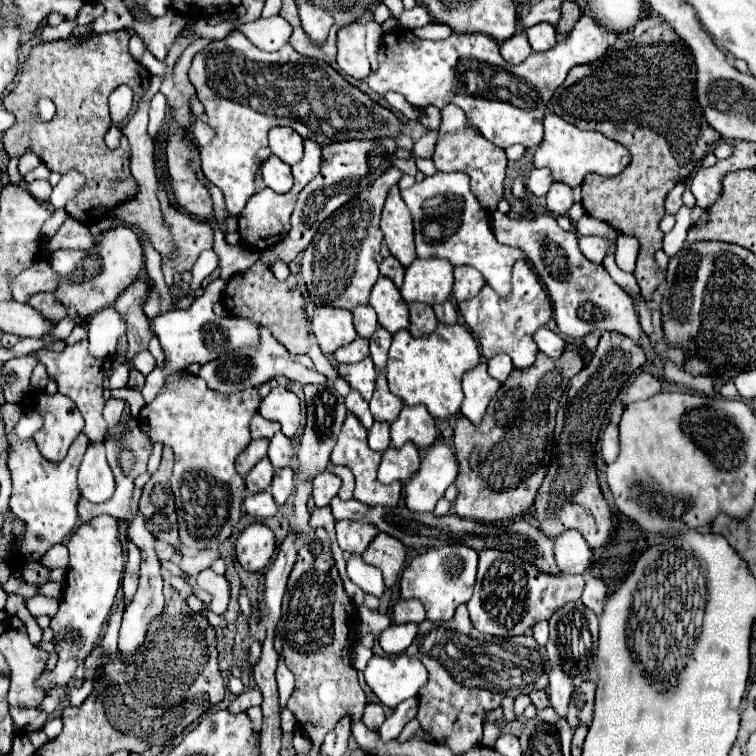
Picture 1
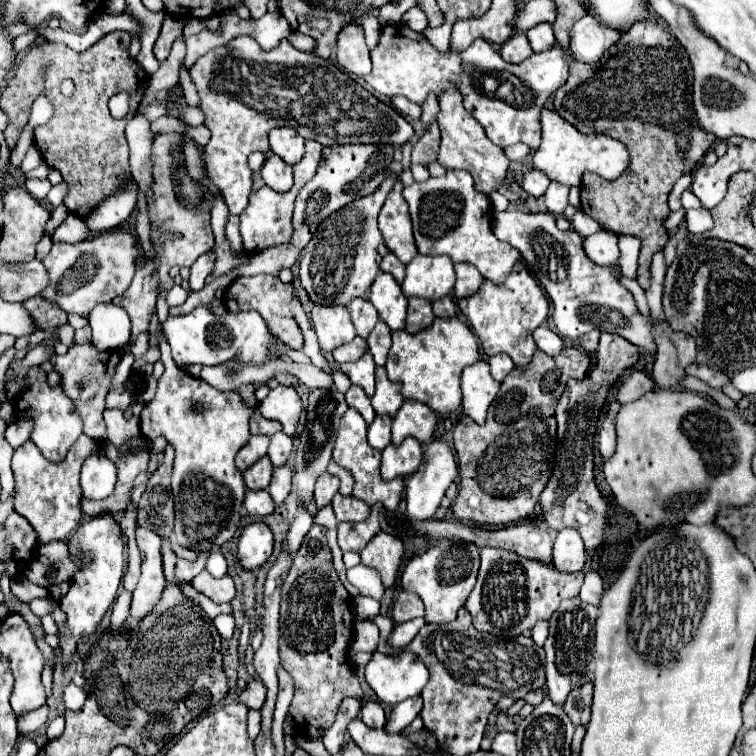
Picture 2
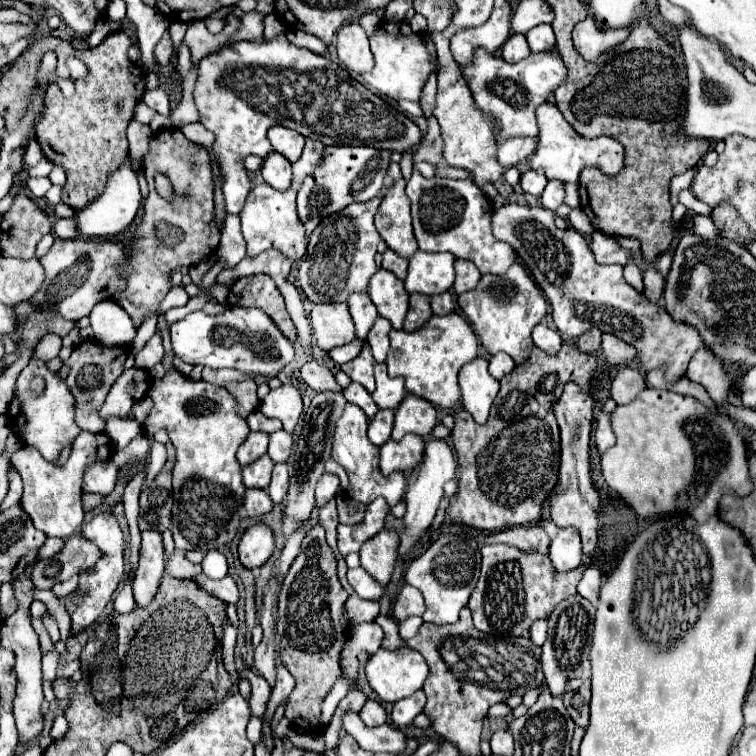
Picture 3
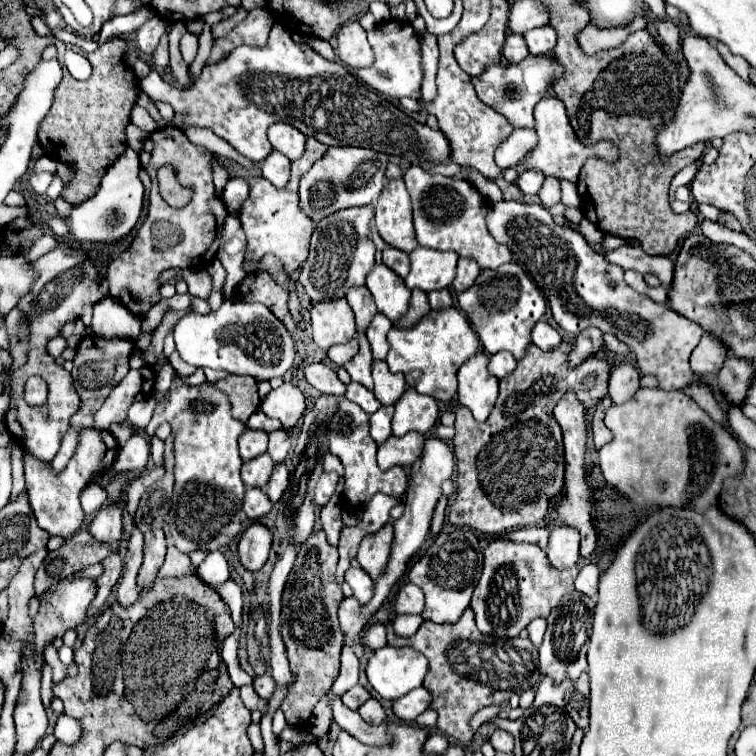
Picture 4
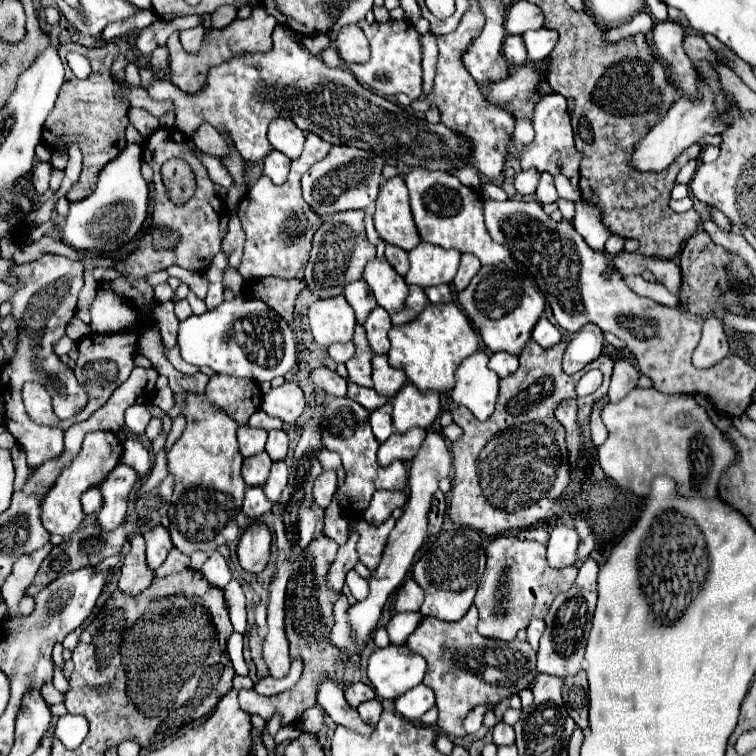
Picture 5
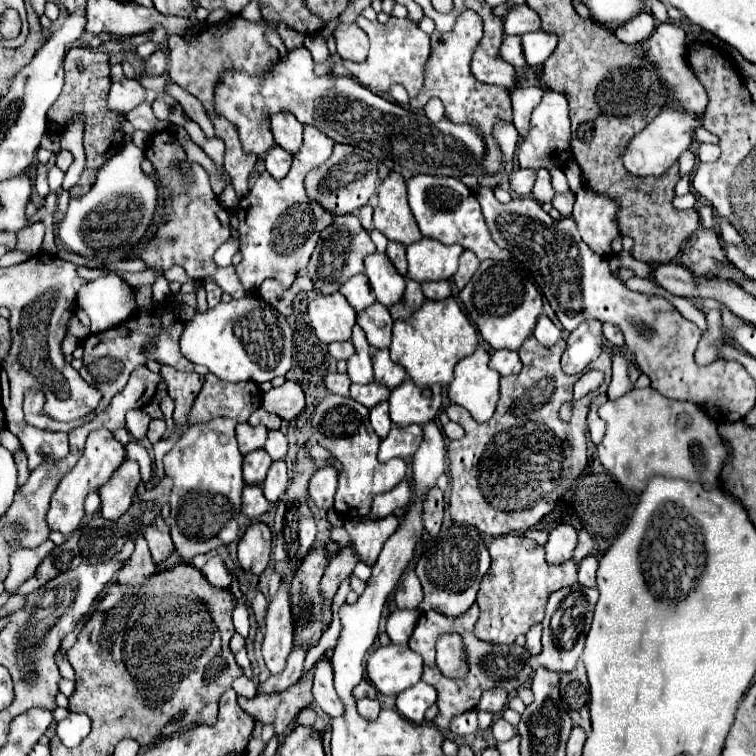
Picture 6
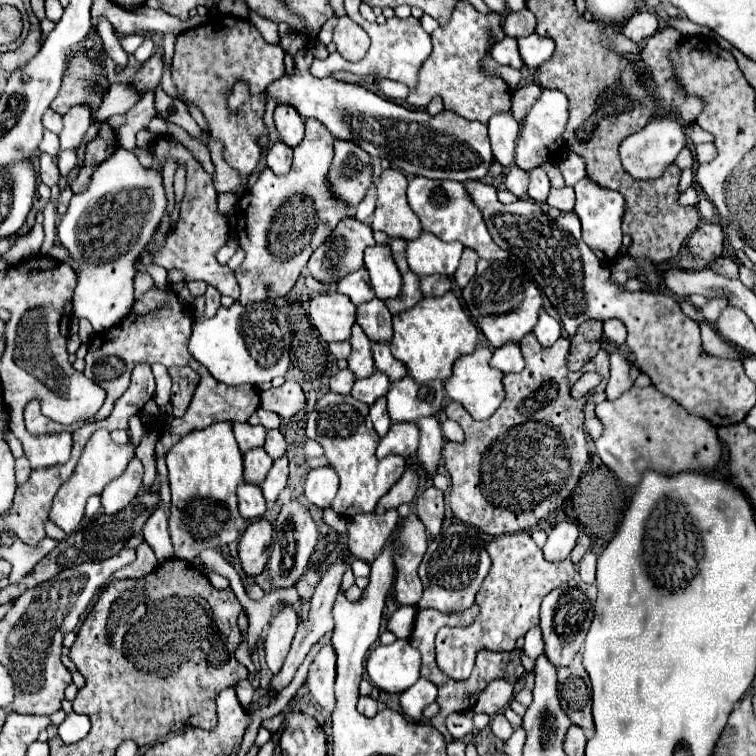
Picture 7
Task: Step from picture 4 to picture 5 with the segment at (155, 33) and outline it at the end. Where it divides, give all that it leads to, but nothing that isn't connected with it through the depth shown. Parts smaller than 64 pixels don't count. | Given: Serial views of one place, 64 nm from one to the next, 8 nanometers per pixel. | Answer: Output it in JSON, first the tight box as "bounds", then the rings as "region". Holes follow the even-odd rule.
{"bounds":[135,28,158,54],"region":[[[144,28],[135,45],[142,54],[151,54],[158,47],[153,30]]]}

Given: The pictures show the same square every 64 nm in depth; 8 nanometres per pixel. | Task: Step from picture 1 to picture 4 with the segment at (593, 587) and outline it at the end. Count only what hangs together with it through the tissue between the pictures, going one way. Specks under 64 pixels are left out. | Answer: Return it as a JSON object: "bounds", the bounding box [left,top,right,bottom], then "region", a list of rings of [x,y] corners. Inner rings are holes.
{"bounds":[576,564,600,598],"region":[[[596,564],[582,566],[582,570],[576,578],[576,590],[584,592],[586,596],[596,598],[596,594],[598,594],[598,576],[600,576],[600,570],[598,570]]]}

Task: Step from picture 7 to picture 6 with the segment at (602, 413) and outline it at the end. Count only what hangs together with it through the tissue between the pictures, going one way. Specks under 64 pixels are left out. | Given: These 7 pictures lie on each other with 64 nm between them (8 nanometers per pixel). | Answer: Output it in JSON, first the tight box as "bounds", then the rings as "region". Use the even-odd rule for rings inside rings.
{"bounds":[598,388,728,492],"region":[[[644,388],[644,390],[630,390],[624,394],[620,400],[608,400],[598,408],[598,416],[606,422],[606,436],[598,444],[598,458],[602,466],[626,488],[642,492],[646,486],[646,480],[650,476],[670,476],[670,478],[684,478],[692,482],[702,482],[704,488],[714,488],[722,462],[728,456],[728,448],[724,446],[722,438],[718,436],[716,424],[696,408],[694,404],[688,402],[678,402],[662,396],[654,388]]]}

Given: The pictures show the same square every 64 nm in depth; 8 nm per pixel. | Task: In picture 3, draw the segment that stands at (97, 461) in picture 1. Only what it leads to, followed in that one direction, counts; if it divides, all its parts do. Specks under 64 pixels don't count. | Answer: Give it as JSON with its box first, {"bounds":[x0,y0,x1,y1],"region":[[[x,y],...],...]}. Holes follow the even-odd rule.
{"bounds":[84,460,118,494],"region":[[[112,460],[108,462],[96,462],[92,464],[86,474],[84,474],[84,492],[98,492],[98,494],[110,494],[116,486],[118,480],[118,470],[112,464]]]}

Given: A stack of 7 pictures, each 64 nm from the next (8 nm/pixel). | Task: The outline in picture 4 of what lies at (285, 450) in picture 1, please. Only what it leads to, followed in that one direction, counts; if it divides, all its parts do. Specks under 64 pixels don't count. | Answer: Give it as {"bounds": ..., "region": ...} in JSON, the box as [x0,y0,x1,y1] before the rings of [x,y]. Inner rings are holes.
{"bounds":[268,430,290,462],"region":[[[274,430],[270,434],[270,444],[268,444],[268,454],[274,462],[284,462],[286,454],[290,450],[290,438],[286,430]]]}

